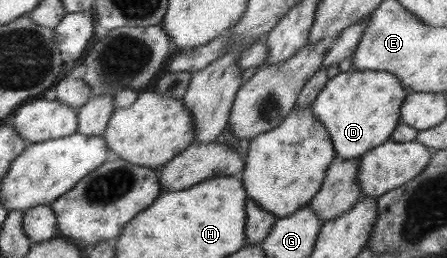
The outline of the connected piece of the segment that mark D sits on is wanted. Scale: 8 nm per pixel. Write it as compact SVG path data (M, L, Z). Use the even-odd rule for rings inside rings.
M352 68L330 78L310 108L326 127L335 154L348 160L359 158L371 148L392 138L400 123L400 108L409 92L400 79L391 73Z

